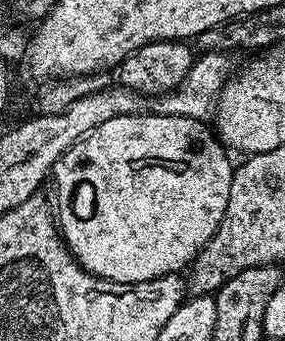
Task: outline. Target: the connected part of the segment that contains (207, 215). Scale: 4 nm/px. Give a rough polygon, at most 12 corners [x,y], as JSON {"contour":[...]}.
{"contour":[[109,118],[51,169],[90,276],[182,273],[233,163],[202,120]]}

